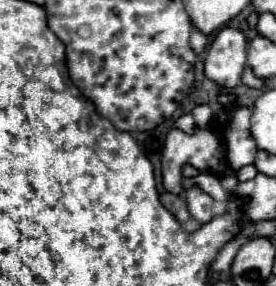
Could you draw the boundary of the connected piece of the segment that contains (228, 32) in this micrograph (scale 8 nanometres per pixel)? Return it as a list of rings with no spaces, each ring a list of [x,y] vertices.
[[[225,26],[217,32],[205,58],[205,76],[213,82],[233,88],[241,80],[247,62],[247,38],[239,28]]]

